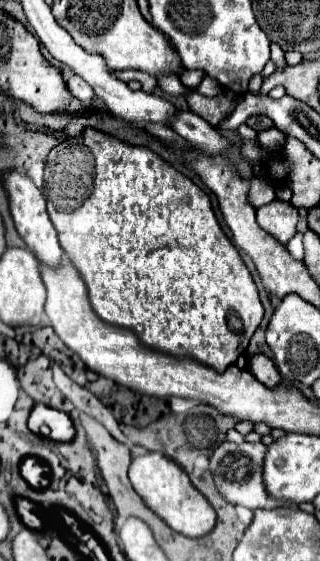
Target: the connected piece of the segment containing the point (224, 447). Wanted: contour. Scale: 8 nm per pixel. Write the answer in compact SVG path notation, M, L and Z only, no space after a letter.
M221 442L209 456L209 472L213 472L213 482L219 490L219 494L229 500L231 504L245 506L249 510L257 508L275 508L275 506L293 506L293 504L283 504L279 500L271 500L267 492L263 492L263 478L261 478L261 468L263 468L263 456L265 456L265 444L263 442L243 442L243 444L233 444L233 442Z

